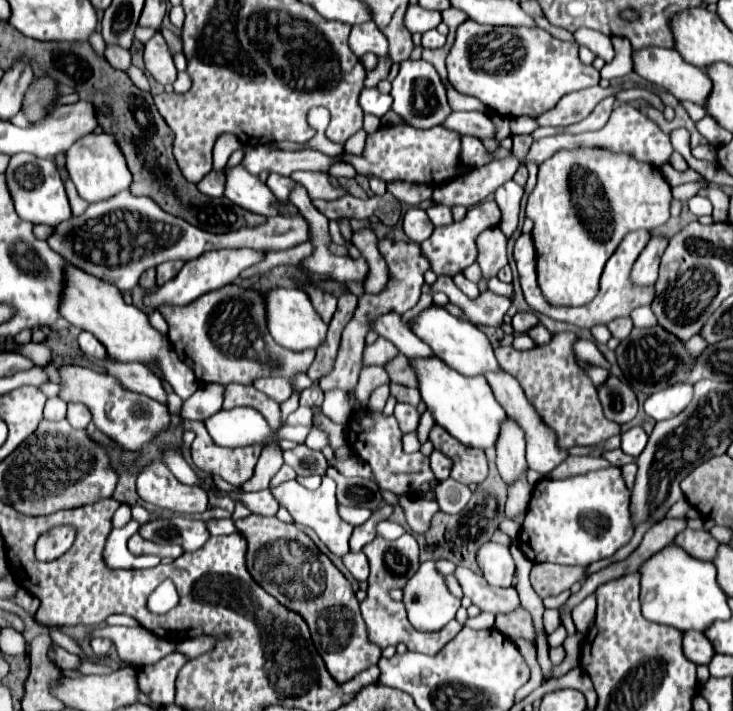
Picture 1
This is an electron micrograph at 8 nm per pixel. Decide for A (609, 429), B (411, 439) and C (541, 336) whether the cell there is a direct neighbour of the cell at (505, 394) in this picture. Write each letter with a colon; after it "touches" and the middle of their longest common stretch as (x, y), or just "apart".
A: touches (536, 408)
B: apart
C: apart

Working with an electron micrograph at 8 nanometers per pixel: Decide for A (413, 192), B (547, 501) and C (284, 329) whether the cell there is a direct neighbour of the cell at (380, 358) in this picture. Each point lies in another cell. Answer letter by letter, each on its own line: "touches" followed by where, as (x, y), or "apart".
A: apart
B: apart
C: apart

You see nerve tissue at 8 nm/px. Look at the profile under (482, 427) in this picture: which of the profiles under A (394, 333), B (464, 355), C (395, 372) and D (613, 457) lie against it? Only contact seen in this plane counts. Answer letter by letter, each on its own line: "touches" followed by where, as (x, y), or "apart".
A: touches (423, 358)
B: touches (456, 369)
C: touches (415, 373)
D: apart

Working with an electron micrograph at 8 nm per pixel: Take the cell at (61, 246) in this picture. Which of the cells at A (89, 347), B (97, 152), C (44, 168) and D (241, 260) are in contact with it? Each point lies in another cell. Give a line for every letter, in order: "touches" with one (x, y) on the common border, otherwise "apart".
A: apart
B: touches (109, 198)
C: touches (62, 220)
D: touches (225, 248)

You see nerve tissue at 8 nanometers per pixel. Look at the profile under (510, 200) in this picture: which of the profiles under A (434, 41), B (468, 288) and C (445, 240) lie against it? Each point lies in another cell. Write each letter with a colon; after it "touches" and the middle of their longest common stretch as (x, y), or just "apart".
A: apart
B: apart
C: touches (499, 209)

